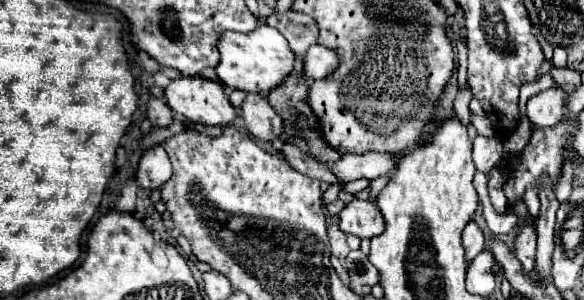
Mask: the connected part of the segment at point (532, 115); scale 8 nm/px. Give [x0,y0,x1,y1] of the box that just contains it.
[527,86,567,128]

